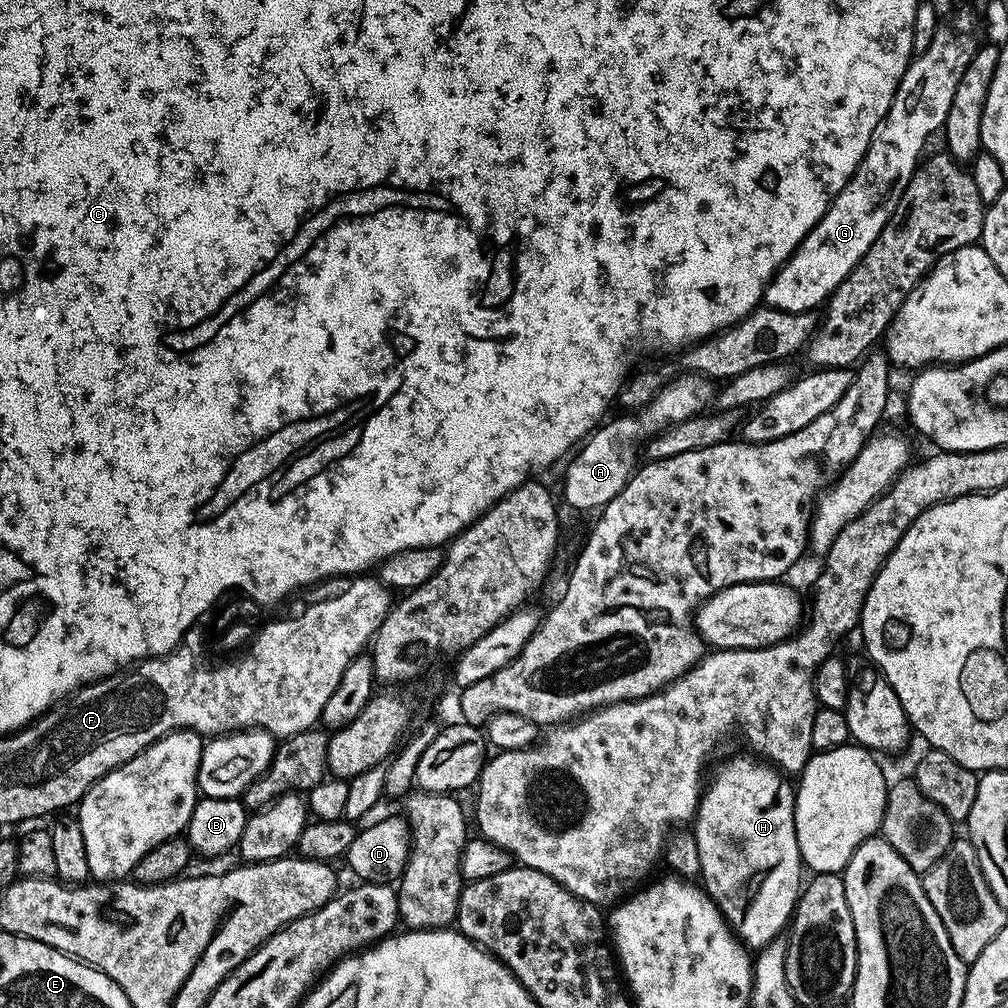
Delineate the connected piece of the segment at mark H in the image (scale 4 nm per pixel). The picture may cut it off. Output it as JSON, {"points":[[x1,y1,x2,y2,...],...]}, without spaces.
{"points":[[747,755,732,756,717,766,713,776,711,773,690,831,698,842,699,879,704,891,728,921,732,935,745,948,759,950,789,927,802,891,802,861,795,836,796,794,793,785,788,785,789,777,779,767,771,768,760,761,763,759]]}

